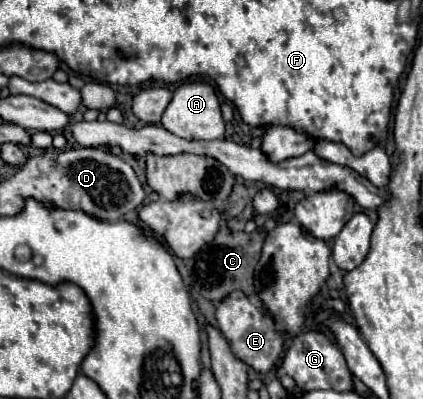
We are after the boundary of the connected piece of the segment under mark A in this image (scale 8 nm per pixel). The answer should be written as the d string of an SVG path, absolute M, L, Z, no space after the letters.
M189 81L179 85L173 91L173 99L167 105L165 113L163 113L163 121L161 125L171 131L177 137L183 139L223 139L225 133L225 121L221 117L221 109L219 109L219 99L215 89L205 83L205 81Z

